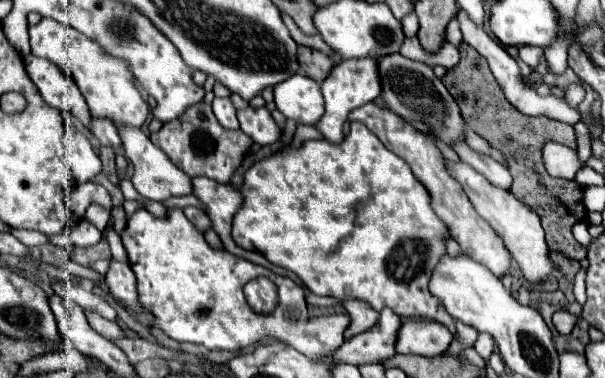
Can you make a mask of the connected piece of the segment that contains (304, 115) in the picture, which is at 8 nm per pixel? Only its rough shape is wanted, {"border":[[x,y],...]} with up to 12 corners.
{"border":[[296,74],[274,88],[278,110],[298,124],[324,114],[320,86]]}

